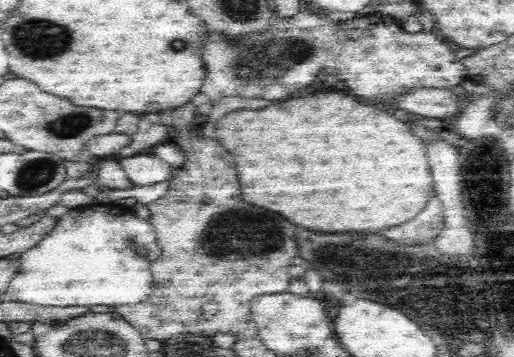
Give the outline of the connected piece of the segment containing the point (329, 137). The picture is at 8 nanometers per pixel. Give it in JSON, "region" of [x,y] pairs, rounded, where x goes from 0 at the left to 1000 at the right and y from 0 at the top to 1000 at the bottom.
{"region":[[[638,258],[638,263],[615,263],[615,269],[595,269],[595,275],[572,275],[572,280],[556,280],[545,291],[529,291],[521,303],[510,308],[457,308],[447,319],[440,319],[436,331],[428,331],[420,347],[414,378],[420,392],[434,409],[459,448],[463,465],[463,510],[467,510],[467,538],[471,555],[482,571],[541,594],[545,605],[553,605],[560,622],[588,633],[595,644],[611,644],[611,650],[735,650],[747,639],[763,639],[774,627],[786,627],[794,616],[802,616],[813,594],[825,588],[833,555],[844,543],[840,532],[840,487],[837,487],[837,465],[833,465],[833,443],[829,443],[829,415],[825,398],[817,387],[805,381],[805,370],[794,364],[798,347],[786,347],[767,331],[763,319],[751,319],[751,311],[728,303],[724,291],[700,291],[696,280],[689,280],[685,269],[669,269],[658,258]]]}

